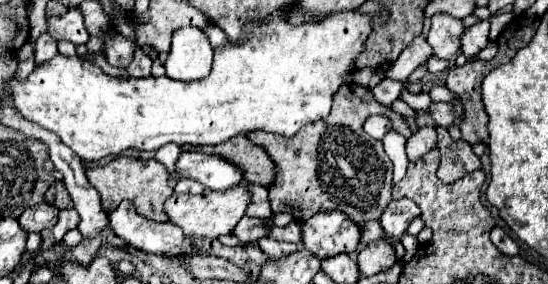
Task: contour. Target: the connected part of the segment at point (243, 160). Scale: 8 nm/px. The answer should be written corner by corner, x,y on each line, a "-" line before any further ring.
234,136
228,142
216,144
216,146
206,146
206,148
190,148
182,146
182,150
198,150
204,154
216,154
234,166
238,166
244,174
244,180
260,186
272,184
276,176
276,166
270,160
270,156
260,148
254,146
246,136

